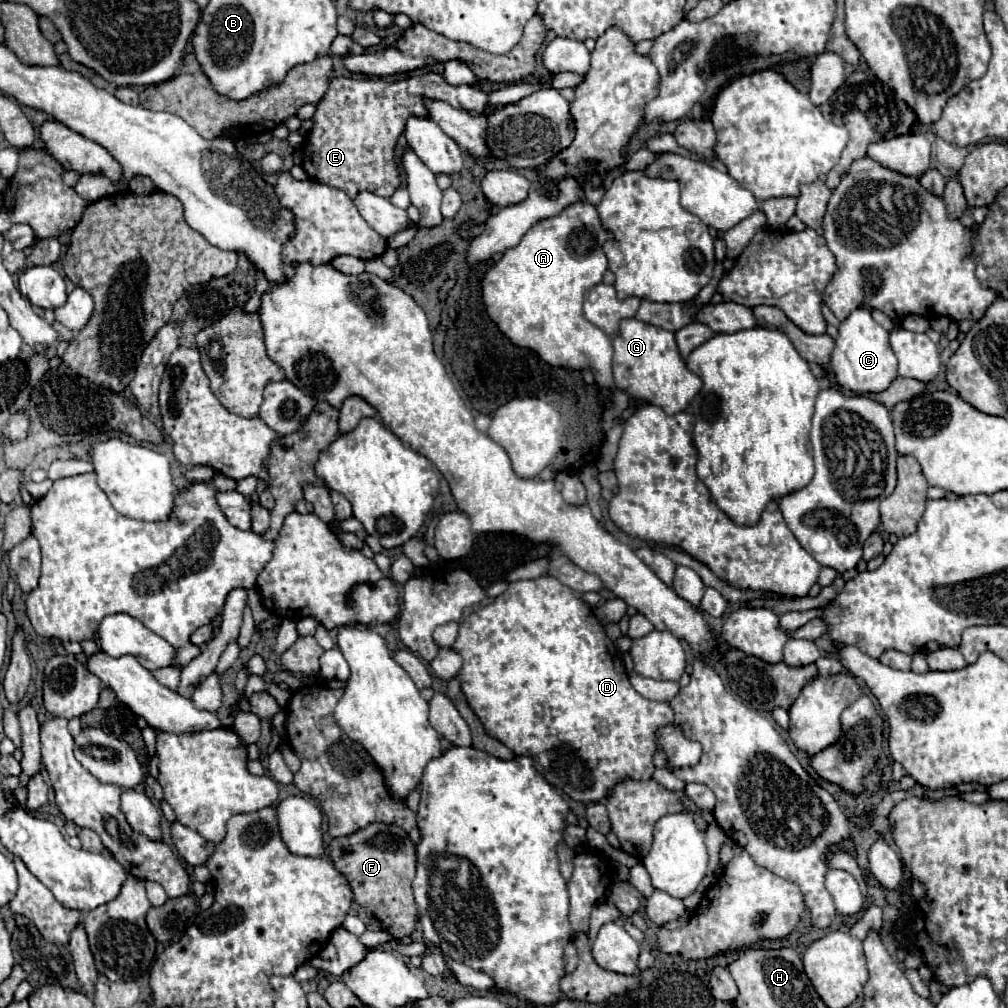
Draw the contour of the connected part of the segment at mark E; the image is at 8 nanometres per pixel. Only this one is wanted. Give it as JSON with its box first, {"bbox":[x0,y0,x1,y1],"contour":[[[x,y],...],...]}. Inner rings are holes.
{"bbox":[302,72,488,198],"contour":[[[426,72],[414,78],[406,78],[400,82],[388,82],[388,80],[354,80],[348,76],[340,76],[334,78],[328,86],[328,92],[324,94],[324,98],[318,102],[316,114],[314,114],[314,128],[308,132],[308,138],[304,138],[304,150],[302,150],[302,168],[306,170],[306,174],[320,182],[320,184],[328,184],[332,188],[340,188],[348,194],[348,190],[352,192],[360,192],[360,190],[370,190],[382,198],[390,198],[392,192],[400,186],[400,178],[398,178],[398,170],[396,170],[396,162],[394,162],[394,146],[398,136],[404,132],[406,120],[408,116],[428,116],[422,96],[434,98],[434,100],[444,100],[448,104],[452,104],[454,108],[462,108],[466,112],[472,114],[482,114],[486,110],[488,104],[488,92],[480,86],[450,86],[446,84],[446,80],[436,74],[436,72]]]}

